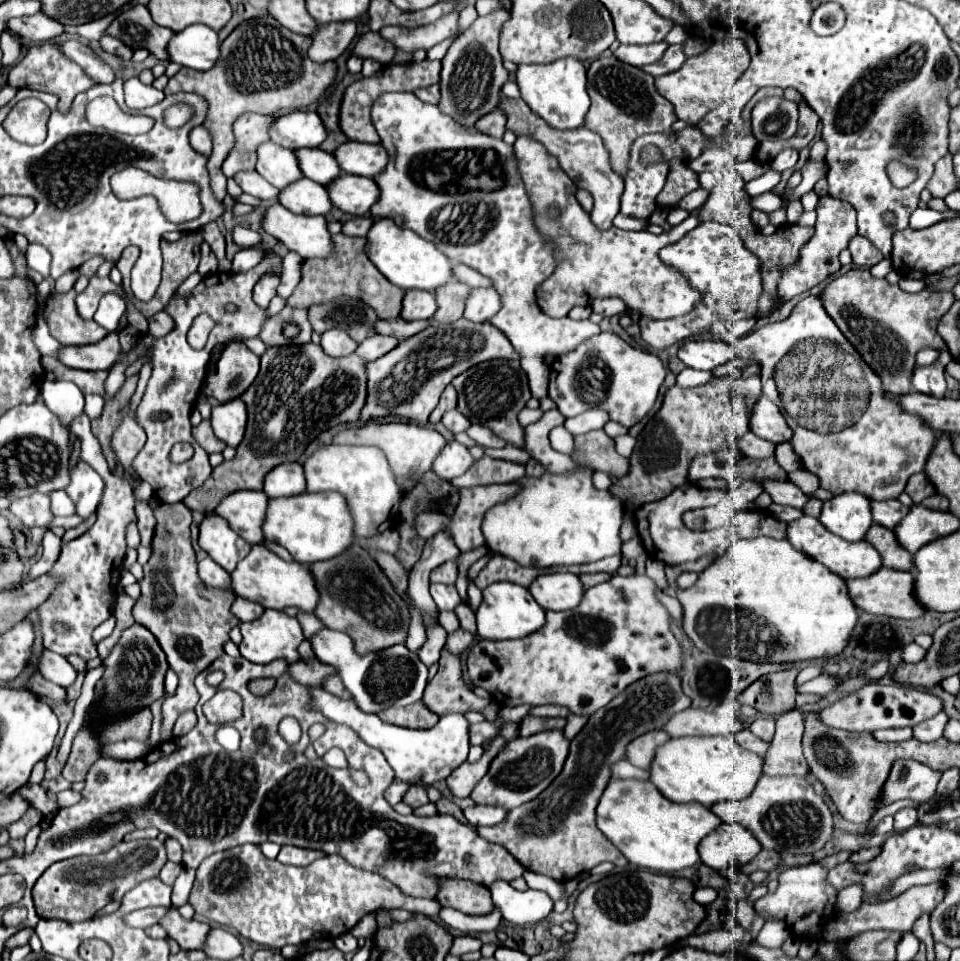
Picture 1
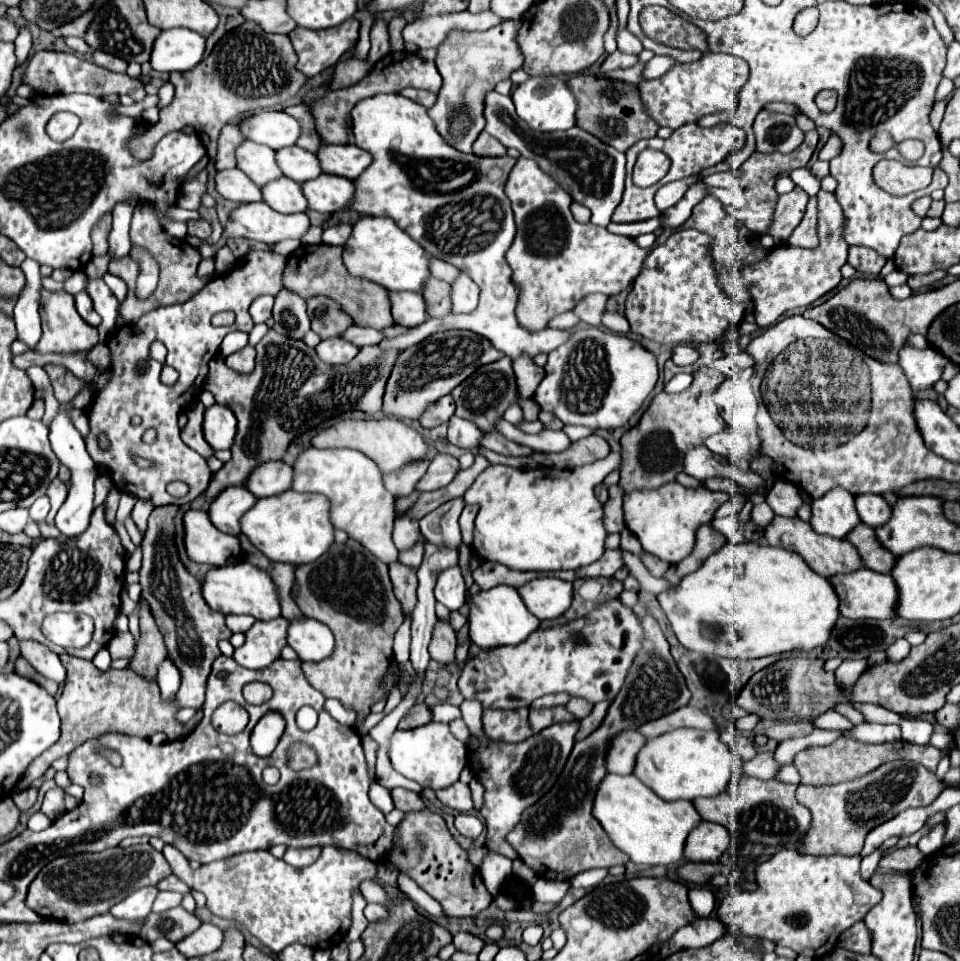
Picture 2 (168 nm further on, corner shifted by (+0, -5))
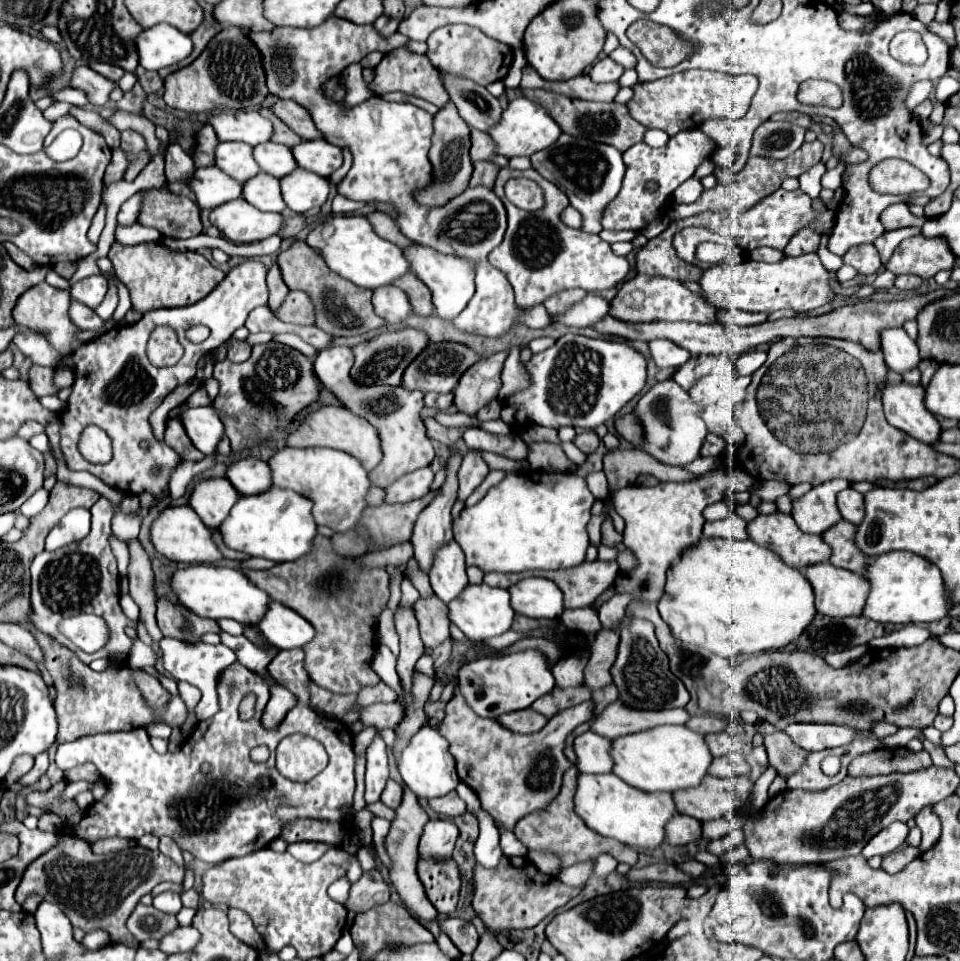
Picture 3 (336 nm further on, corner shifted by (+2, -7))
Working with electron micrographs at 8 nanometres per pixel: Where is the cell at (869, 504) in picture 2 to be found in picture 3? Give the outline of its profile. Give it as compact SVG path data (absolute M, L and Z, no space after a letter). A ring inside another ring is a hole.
M851 487L837 495L837 507L843 519L851 521L853 525L859 525L861 519L865 519L865 495Z

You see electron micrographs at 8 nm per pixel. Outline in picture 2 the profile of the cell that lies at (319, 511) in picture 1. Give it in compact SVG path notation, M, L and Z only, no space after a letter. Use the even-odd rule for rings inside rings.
M285 491L275 497L257 499L257 503L239 519L241 533L271 561L291 565L317 561L333 543L333 525L329 521L329 501L315 493Z

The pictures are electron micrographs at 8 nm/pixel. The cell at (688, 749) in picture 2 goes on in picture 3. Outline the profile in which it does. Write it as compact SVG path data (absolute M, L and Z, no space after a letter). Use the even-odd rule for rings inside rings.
M659 725L649 731L613 739L613 759L613 773L617 773L625 783L647 793L675 793L679 789L699 787L699 783L709 775L709 767L713 763L705 737L685 725Z

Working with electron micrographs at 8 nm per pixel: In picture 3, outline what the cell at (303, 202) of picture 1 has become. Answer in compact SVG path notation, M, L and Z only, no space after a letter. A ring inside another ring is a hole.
M261 173L261 175L255 175L253 179L249 179L243 185L243 197L259 211L281 213L287 207L287 203L283 201L283 195L281 195L279 179L273 175L267 175L267 173Z

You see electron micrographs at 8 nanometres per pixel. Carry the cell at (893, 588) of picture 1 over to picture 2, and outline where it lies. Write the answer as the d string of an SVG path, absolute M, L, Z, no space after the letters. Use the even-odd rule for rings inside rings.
M867 567L857 569L853 573L841 573L829 577L829 583L833 585L837 597L839 597L839 615L847 619L887 619L895 617L895 601L897 601L897 589L895 581L889 575L875 573Z

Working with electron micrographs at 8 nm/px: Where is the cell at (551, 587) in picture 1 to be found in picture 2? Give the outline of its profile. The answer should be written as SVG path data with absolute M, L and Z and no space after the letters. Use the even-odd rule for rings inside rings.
M553 577L533 579L519 589L525 607L541 621L561 617L573 601L573 585Z

